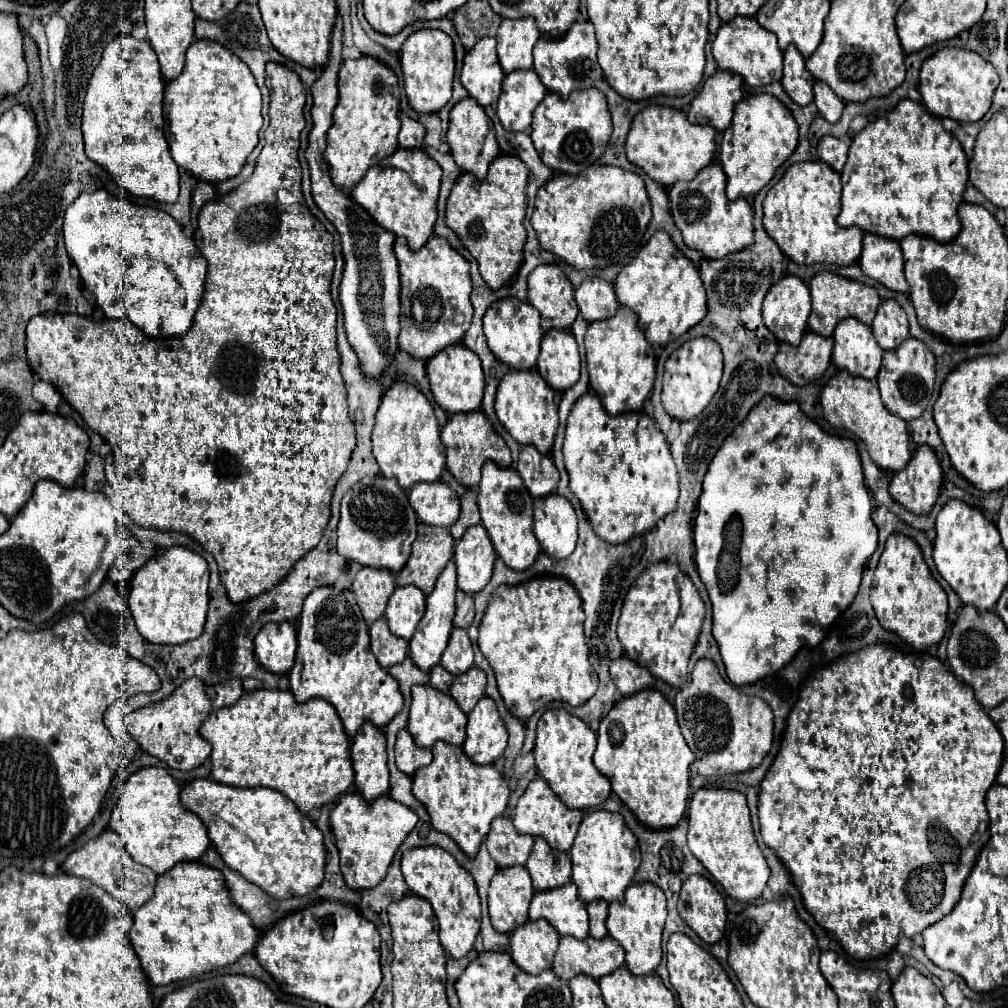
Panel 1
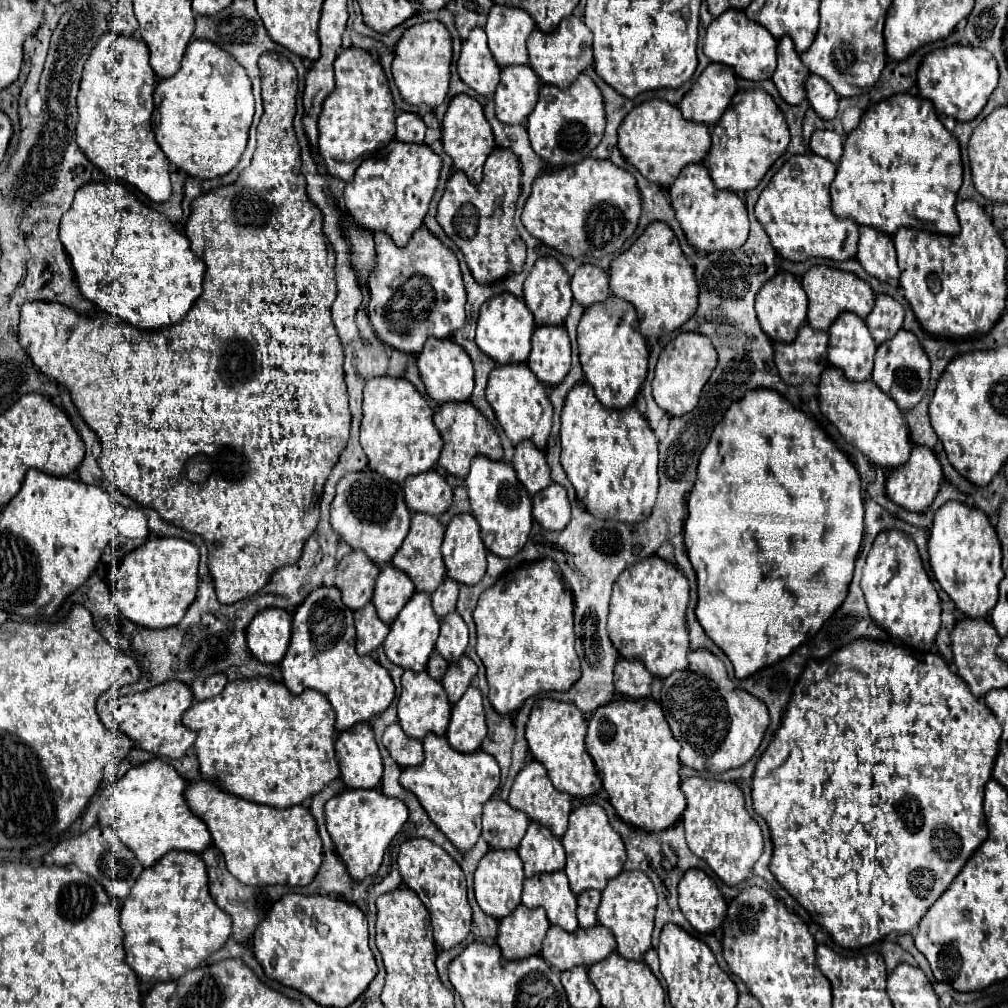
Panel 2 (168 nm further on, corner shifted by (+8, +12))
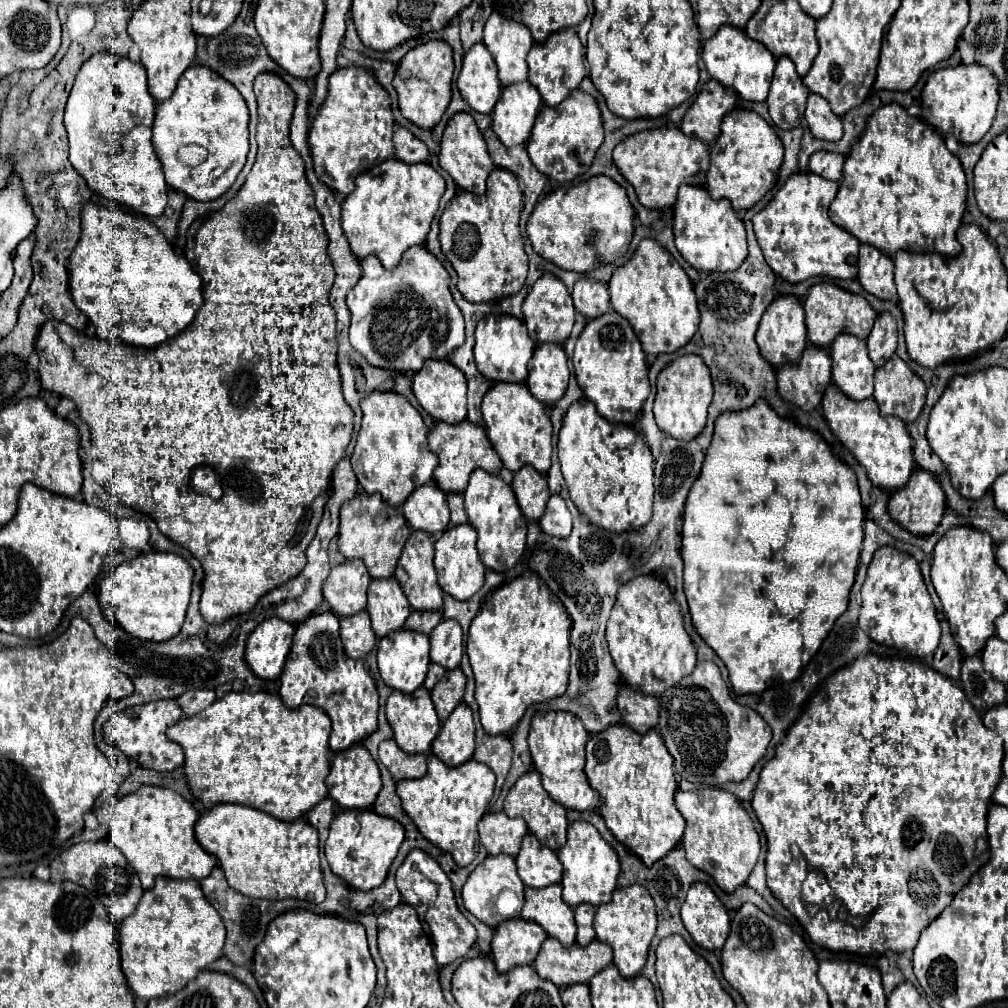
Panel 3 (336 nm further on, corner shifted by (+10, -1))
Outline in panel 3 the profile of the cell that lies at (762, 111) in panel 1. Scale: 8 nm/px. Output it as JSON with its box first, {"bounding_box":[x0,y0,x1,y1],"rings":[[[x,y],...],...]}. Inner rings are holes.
{"bounding_box":[706,110,784,210],"rings":[[[732,110],[728,116],[722,120],[722,132],[716,140],[716,144],[710,148],[710,170],[706,176],[706,190],[714,200],[726,198],[732,202],[732,208],[738,210],[748,210],[756,202],[764,198],[764,194],[774,186],[778,168],[782,164],[784,156],[784,146],[780,144],[780,138],[774,134],[774,130],[768,126],[764,118],[760,118],[756,112],[750,110]]]}

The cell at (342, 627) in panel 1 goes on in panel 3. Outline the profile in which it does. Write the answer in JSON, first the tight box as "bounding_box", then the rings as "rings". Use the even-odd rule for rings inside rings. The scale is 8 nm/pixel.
{"bounding_box":[280,612,378,752],"rings":[[[318,612],[298,624],[294,644],[280,676],[280,698],[288,708],[312,704],[322,708],[332,720],[330,750],[342,752],[362,742],[378,728],[378,692],[364,660],[346,656],[338,632],[338,616],[334,612]]]}

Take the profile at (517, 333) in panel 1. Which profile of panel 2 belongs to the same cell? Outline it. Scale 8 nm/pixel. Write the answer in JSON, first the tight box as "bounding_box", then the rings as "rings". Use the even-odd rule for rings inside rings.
{"bounding_box":[476,293,536,363],"rings":[[[510,293],[494,295],[480,307],[476,345],[498,363],[524,363],[530,355],[530,339],[534,329],[536,329],[534,315],[530,315],[530,309],[522,299]]]}

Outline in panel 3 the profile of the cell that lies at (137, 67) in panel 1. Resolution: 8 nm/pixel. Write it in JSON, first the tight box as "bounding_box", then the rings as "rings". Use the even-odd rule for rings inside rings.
{"bounding_box":[64,52,166,216],"rings":[[[98,52],[82,64],[64,112],[64,126],[68,132],[68,160],[86,180],[88,188],[110,196],[146,216],[160,216],[166,208],[164,172],[152,146],[154,110],[156,102],[148,92],[144,68],[128,58],[116,58],[110,52]]]}

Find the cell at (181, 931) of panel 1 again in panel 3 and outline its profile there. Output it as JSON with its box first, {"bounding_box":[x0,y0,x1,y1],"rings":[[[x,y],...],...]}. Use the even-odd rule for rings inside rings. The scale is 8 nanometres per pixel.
{"bounding_box":[120,880,226,1000],"rings":[[[156,880],[156,886],[152,890],[146,890],[140,906],[136,906],[136,912],[122,920],[120,924],[120,958],[122,958],[122,972],[126,976],[128,988],[134,996],[152,1000],[162,998],[172,992],[178,992],[188,984],[188,980],[194,980],[198,972],[206,970],[214,960],[222,956],[226,940],[226,928],[218,916],[218,912],[208,904],[204,898],[200,886],[196,880]]]}

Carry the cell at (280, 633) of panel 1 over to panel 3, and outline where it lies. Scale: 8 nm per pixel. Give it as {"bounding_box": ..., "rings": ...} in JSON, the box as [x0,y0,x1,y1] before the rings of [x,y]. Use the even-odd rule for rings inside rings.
{"bounding_box":[246,618,294,680],"rings":[[[268,618],[256,626],[246,642],[246,664],[264,680],[276,680],[292,648],[294,626],[280,618]]]}

